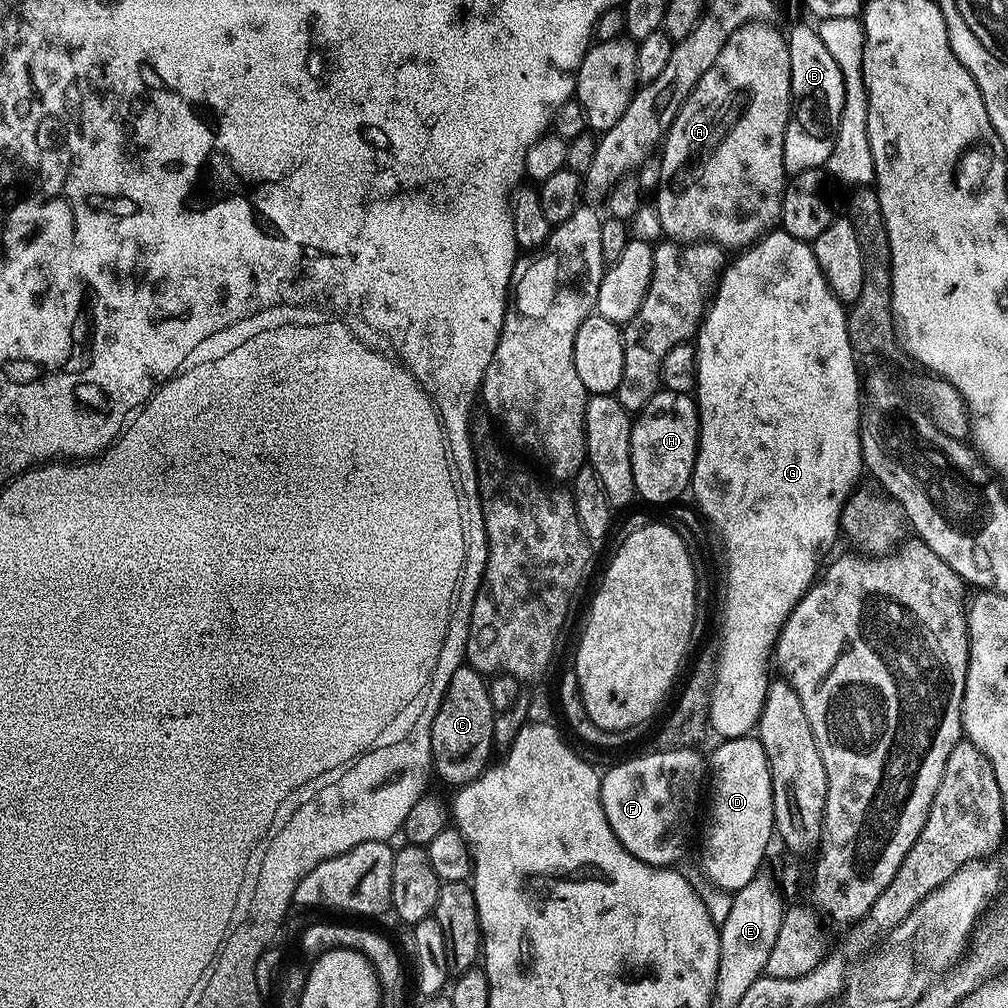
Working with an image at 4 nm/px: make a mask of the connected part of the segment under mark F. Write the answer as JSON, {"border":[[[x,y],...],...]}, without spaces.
{"border":[[[692,748],[678,750],[651,750],[645,756],[632,756],[621,764],[616,764],[600,777],[600,797],[602,810],[606,814],[606,822],[610,822],[610,830],[638,858],[647,864],[672,866],[680,856],[685,855],[688,844],[688,831],[692,828],[692,815],[696,812],[696,799],[700,796],[700,779],[705,779],[706,764]]]}

